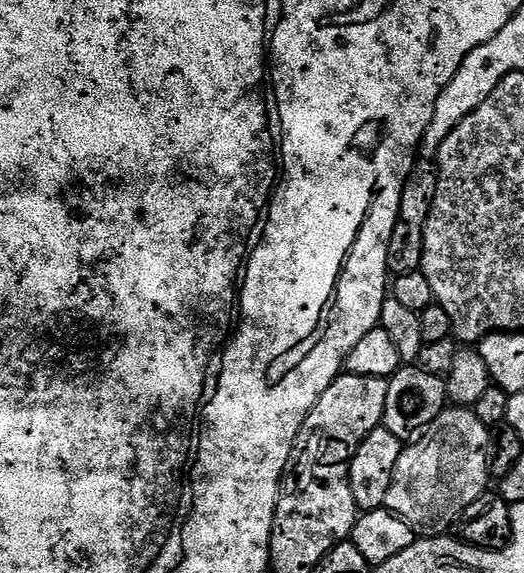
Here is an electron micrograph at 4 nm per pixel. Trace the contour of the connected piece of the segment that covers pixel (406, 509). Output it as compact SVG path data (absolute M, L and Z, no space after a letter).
M445 407L422 439L409 443L398 458L398 470L394 470L394 482L390 482L384 507L405 520L417 537L451 533L466 506L484 495L489 487L493 439L490 428L476 417L471 407Z

